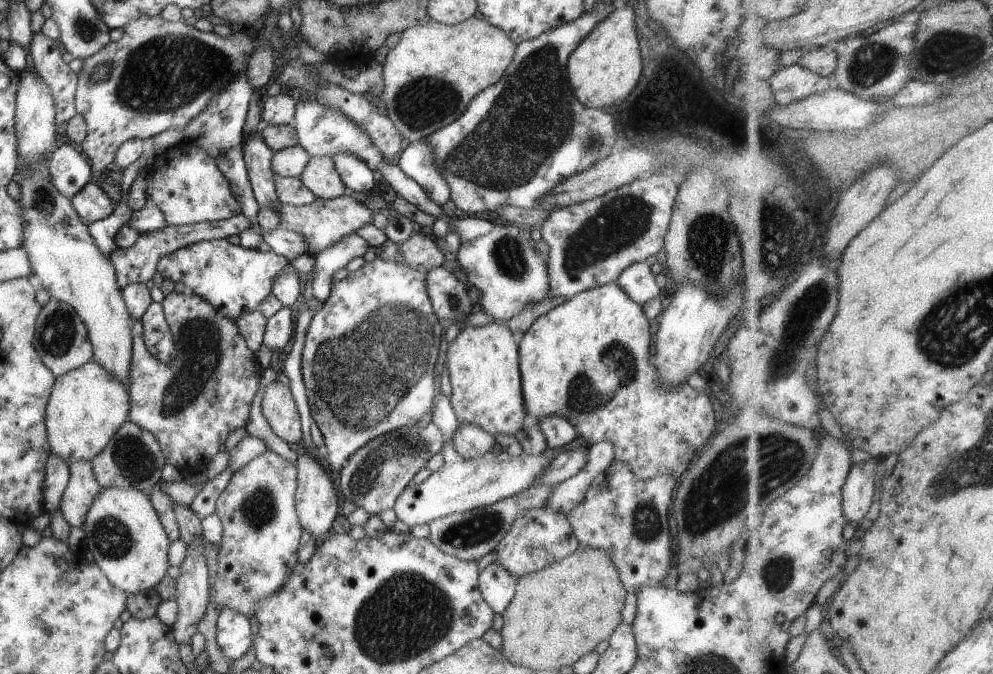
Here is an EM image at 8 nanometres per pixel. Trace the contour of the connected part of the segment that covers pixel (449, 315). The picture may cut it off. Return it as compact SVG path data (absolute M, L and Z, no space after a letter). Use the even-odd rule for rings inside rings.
M439 265L430 268L424 276L425 290L435 316L441 320L466 322L471 313L467 284Z

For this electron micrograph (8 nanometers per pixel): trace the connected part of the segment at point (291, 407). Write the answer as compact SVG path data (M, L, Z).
M274 380L265 386L261 400L261 412L273 433L287 444L301 438L299 414L289 387Z

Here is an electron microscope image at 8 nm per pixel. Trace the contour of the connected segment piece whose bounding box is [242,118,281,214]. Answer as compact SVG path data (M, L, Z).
M259 119L256 130L242 142L242 159L247 176L258 206L275 209L280 214L281 204L278 190L274 187L274 172L270 169L270 158L273 151L263 142L260 132L266 122Z

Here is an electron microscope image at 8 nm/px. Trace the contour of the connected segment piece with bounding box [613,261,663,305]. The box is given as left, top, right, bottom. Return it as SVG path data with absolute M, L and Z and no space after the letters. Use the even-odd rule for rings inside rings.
M645 261L630 264L613 281L633 302L640 305L663 293L649 267Z

